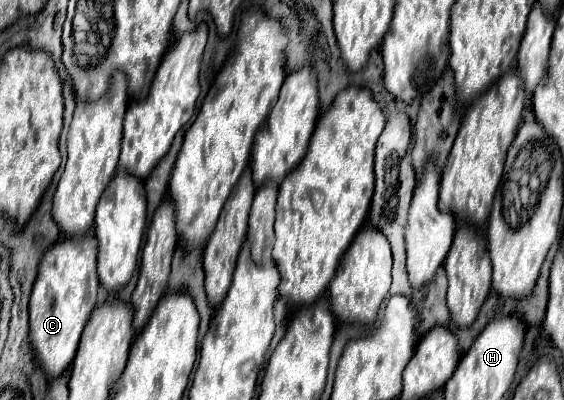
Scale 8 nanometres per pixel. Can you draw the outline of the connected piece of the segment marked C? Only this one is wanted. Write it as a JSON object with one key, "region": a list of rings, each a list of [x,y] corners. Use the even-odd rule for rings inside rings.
{"region":[[[92,231],[78,239],[62,239],[52,245],[40,259],[38,277],[30,295],[30,347],[44,373],[54,379],[72,363],[80,333],[96,305],[96,237]]]}

